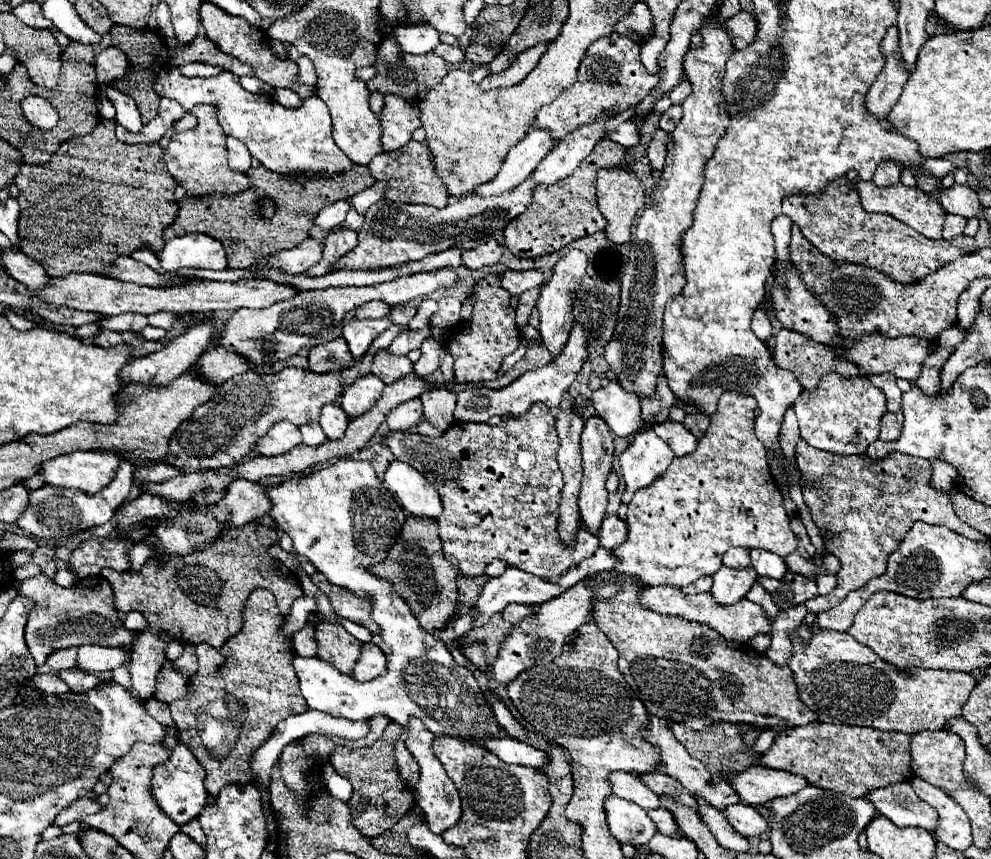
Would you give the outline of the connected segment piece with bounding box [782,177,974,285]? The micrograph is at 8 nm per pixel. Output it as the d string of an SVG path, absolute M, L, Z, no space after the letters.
M846 177L830 181L824 193L802 193L782 199L782 213L788 215L802 231L802 235L828 259L836 263L858 263L872 267L892 281L916 283L926 275L948 265L952 259L968 255L974 251L972 237L956 239L926 239L902 221L884 213L866 213L860 205L860 195L856 183L850 185Z

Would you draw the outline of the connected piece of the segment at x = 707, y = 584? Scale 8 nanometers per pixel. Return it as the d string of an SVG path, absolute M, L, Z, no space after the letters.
M700 577L698 581L694 581L694 583L686 585L686 587L682 587L680 591L686 593L686 595L694 595L694 593L700 593L700 591L706 593L710 587L712 587L712 577Z

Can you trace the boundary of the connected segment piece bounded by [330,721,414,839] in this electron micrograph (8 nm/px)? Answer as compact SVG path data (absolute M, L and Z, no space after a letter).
M392 721L386 727L384 735L370 747L362 747L362 749L336 747L330 755L330 765L334 767L334 771L352 783L352 797L348 801L352 825L368 839L390 831L394 823L402 819L408 813L408 809L414 805L412 791L400 779L394 761L394 741L396 737L400 737L400 733L402 733L400 725Z

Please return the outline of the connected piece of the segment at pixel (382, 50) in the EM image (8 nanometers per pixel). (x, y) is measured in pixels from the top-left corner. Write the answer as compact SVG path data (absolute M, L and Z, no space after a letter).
M394 35L384 39L382 45L378 47L378 55L376 55L374 67L376 67L376 77L368 81L368 89L370 91L378 91L382 95L396 93L398 97L404 97L410 103L422 101L428 95L428 91L432 91L450 69L450 65L442 57L438 57L434 53L412 55L412 53L402 51L398 47L398 41L396 41Z

